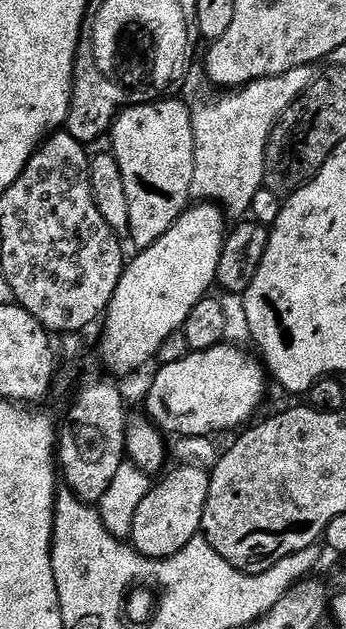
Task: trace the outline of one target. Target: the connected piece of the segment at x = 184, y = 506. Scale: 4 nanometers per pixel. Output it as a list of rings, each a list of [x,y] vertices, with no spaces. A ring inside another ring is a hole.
[[[181,463],[176,467],[178,469],[171,470],[158,485],[156,482],[147,491],[143,503],[139,503],[139,511],[135,511],[131,544],[138,553],[152,561],[165,561],[173,557],[201,533],[203,511],[207,507],[210,470],[188,463]]]

